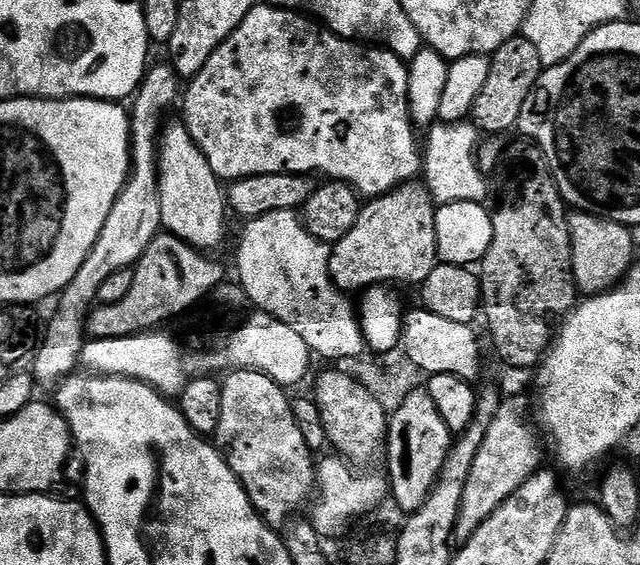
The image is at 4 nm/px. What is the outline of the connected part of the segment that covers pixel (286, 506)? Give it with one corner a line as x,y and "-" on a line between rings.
235,369
222,382
222,403
220,404
220,424
216,435
216,446
228,468
245,488
246,495
254,506
254,511
275,528
282,528
295,517
298,509
307,505
316,485
314,472
316,458
304,444
304,435
294,419
290,407
291,399
286,398
287,391
274,383
268,376
255,370

